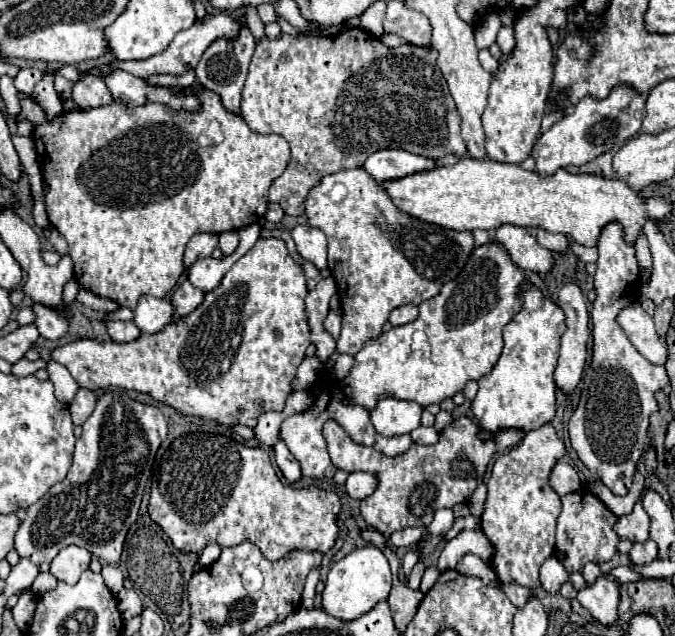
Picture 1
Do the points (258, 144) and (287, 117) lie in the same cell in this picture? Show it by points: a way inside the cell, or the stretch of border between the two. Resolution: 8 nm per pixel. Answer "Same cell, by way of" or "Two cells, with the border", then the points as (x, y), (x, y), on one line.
Two cells, with the border (245, 119), (247, 125), (257, 133), (279, 134), (285, 137), (290, 143), (291, 152)

